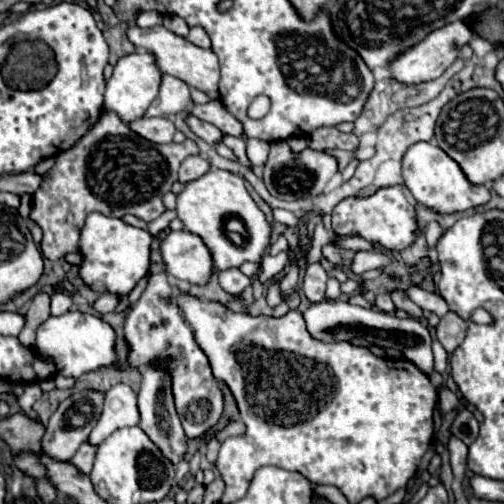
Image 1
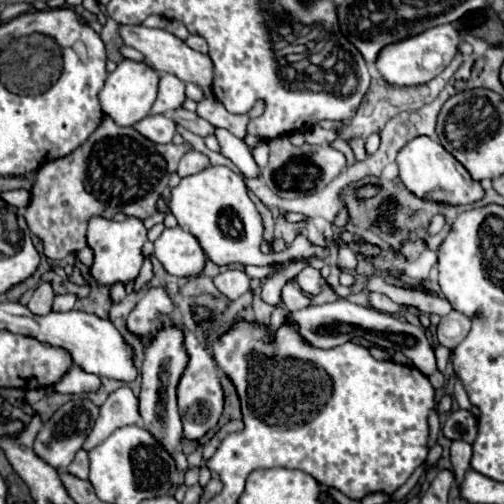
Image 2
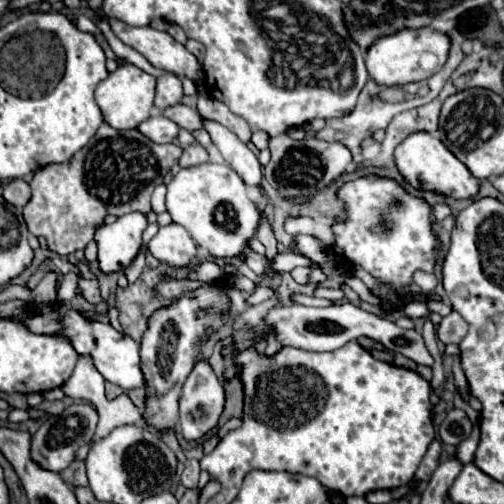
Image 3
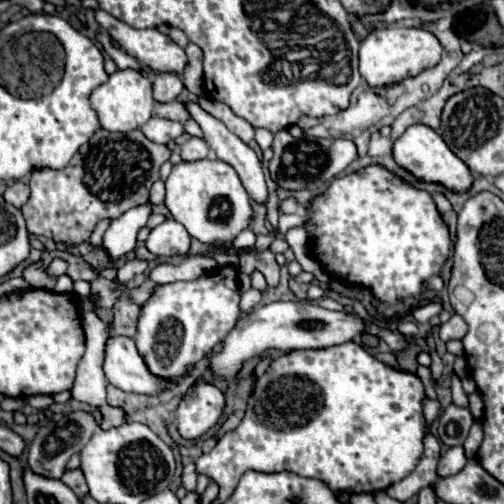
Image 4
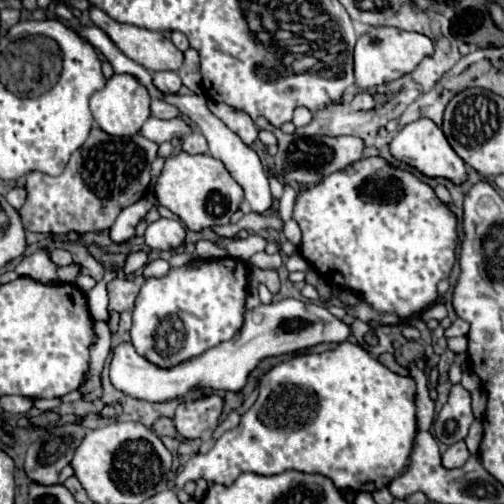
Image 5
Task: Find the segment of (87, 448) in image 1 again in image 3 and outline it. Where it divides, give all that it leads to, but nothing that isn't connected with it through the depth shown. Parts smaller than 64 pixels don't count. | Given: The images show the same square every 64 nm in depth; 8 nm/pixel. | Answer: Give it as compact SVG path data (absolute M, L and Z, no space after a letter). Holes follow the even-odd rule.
M74 460L68 470L62 472L64 482L70 484L70 488L74 486L88 486L88 476L86 476L86 468L84 468L84 460Z

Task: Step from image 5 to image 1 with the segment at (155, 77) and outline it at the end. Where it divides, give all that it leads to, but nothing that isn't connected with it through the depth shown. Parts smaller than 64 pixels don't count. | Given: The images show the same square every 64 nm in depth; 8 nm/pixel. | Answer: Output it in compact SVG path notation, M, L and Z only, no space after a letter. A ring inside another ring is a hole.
M162 76L162 84L160 84L160 94L158 98L150 104L150 108L146 110L146 118L156 118L156 116L174 116L184 112L186 108L192 106L192 98L190 98L190 88L188 84L184 84L180 78Z

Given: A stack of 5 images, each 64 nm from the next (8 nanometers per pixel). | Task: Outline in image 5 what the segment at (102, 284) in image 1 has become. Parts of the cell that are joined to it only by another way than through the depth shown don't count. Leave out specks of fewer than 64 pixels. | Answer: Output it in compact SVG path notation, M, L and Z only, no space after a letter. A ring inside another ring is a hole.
M148 194L142 200L138 200L136 204L124 208L120 212L120 216L116 218L116 222L110 226L110 240L114 244L124 244L124 242L132 240L138 222L146 218L146 214L150 212L152 206L154 206L154 196Z

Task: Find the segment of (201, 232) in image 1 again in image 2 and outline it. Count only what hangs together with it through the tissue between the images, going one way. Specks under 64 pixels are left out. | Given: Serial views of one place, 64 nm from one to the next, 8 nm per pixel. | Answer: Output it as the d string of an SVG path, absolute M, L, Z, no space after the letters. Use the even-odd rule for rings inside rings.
M208 166L206 170L186 176L172 190L170 212L176 216L178 224L194 234L204 248L206 256L218 264L256 264L268 266L272 256L262 254L260 244L264 244L262 216L258 214L254 202L248 196L244 178L226 166Z

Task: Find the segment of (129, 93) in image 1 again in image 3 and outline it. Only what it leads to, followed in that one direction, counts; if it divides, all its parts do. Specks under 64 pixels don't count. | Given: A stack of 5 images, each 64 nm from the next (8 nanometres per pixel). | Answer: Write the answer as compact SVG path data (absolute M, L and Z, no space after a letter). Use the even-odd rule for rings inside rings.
M120 64L116 72L112 72L106 80L102 80L96 88L96 102L104 114L104 120L116 128L136 128L140 122L144 122L152 114L154 106L154 92L156 92L156 78L146 74L144 70L136 68L134 64Z

